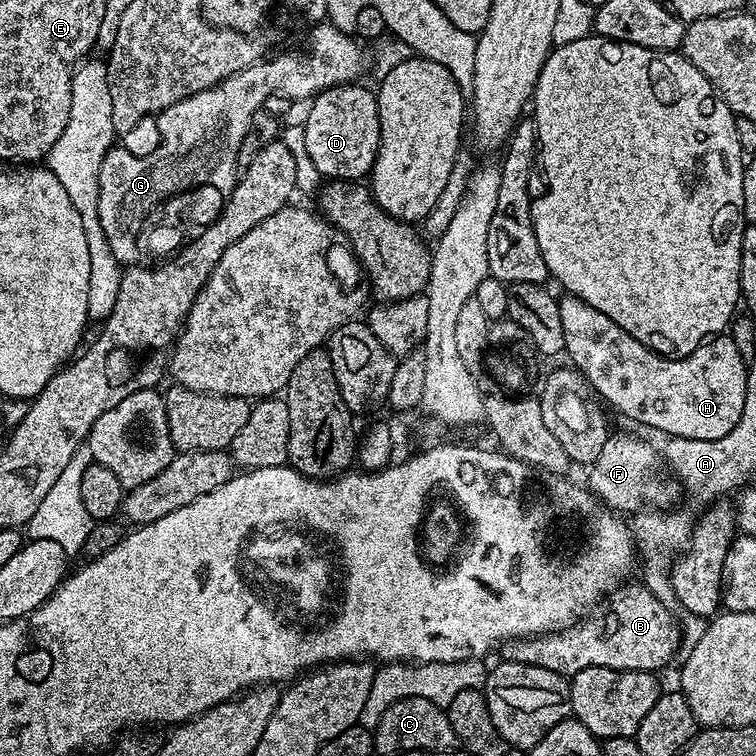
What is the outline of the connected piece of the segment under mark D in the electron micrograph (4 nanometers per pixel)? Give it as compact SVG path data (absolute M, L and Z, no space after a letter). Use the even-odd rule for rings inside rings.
M359 83L338 84L335 88L327 88L311 101L312 109L304 120L304 152L308 160L321 172L324 178L335 178L345 182L356 182L371 173L378 146L380 145L380 115L376 105L375 91L360 88Z

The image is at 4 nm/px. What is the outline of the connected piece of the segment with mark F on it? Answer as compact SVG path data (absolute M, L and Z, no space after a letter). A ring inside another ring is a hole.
M609 433L598 458L590 466L589 488L612 511L629 514L652 496L652 485L660 467L660 456L653 446L628 433Z

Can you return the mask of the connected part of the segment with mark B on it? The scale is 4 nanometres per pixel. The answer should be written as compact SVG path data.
M643 583L627 584L623 585L624 589L621 587L611 593L612 605L609 606L605 616L600 616L597 620L585 619L562 632L549 632L542 636L511 639L503 645L503 659L513 664L542 666L565 678L571 678L574 674L578 674L578 670L586 670L587 668L609 668L619 672L659 673L659 668L670 663L675 658L676 651L682 648L681 625L672 621L670 608L662 602L658 602L654 598L654 594L645 588Z

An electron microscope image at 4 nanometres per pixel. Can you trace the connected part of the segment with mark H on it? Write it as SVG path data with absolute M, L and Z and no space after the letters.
M567 294L559 297L562 314L562 334L564 335L564 352L576 363L575 371L588 379L588 384L613 408L621 412L628 420L637 420L648 428L657 428L665 432L665 437L681 436L687 440L717 440L726 438L730 430L738 424L742 416L742 406L746 402L748 385L748 364L738 354L731 335L717 334L699 344L689 356L669 358L659 356L656 352L638 342L626 330L622 330L602 310L594 310L582 298Z

